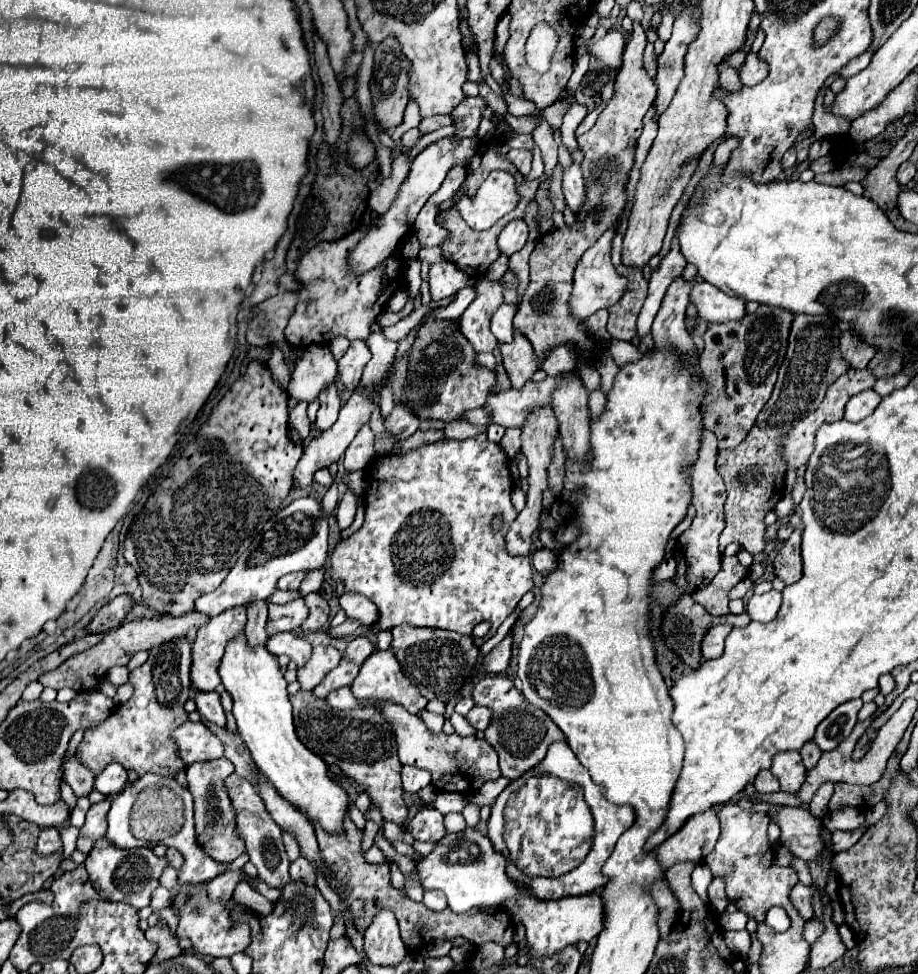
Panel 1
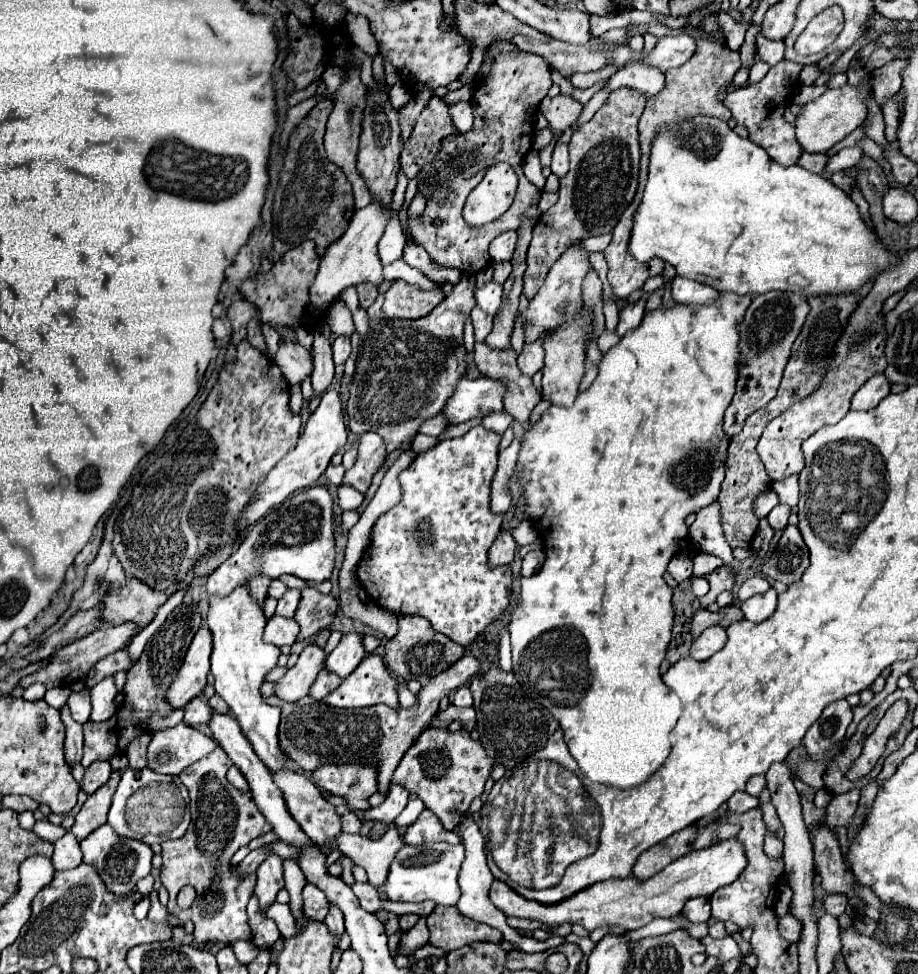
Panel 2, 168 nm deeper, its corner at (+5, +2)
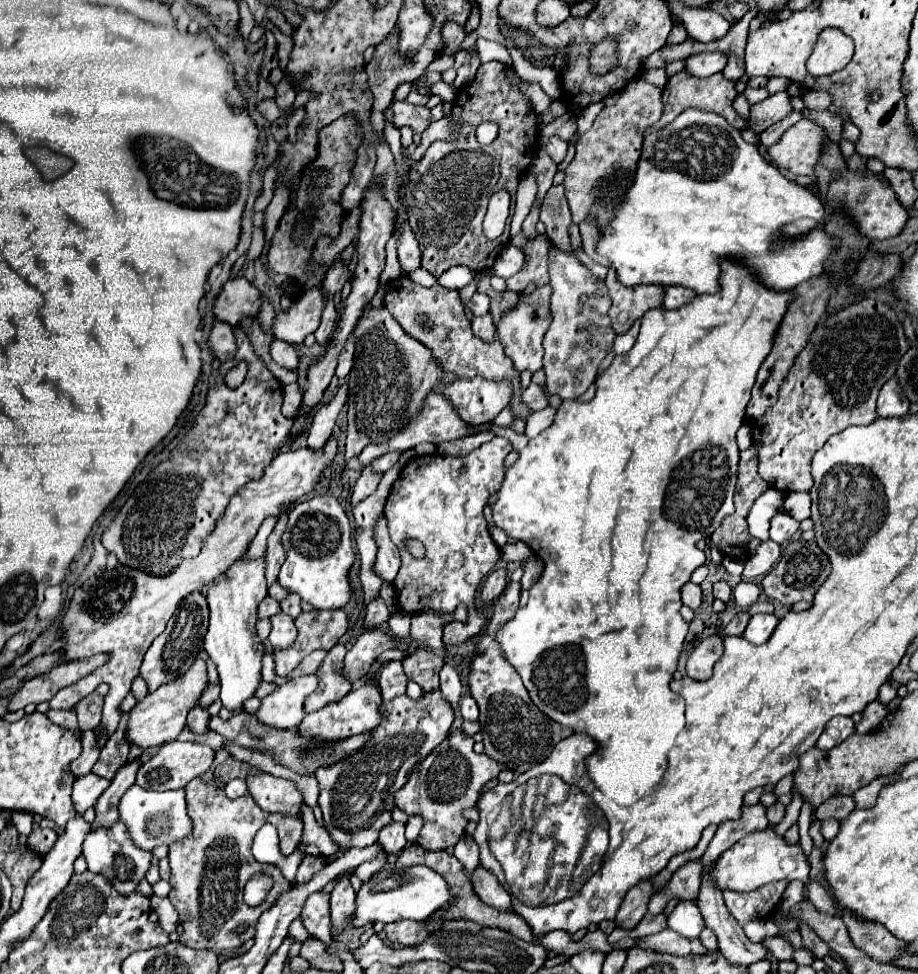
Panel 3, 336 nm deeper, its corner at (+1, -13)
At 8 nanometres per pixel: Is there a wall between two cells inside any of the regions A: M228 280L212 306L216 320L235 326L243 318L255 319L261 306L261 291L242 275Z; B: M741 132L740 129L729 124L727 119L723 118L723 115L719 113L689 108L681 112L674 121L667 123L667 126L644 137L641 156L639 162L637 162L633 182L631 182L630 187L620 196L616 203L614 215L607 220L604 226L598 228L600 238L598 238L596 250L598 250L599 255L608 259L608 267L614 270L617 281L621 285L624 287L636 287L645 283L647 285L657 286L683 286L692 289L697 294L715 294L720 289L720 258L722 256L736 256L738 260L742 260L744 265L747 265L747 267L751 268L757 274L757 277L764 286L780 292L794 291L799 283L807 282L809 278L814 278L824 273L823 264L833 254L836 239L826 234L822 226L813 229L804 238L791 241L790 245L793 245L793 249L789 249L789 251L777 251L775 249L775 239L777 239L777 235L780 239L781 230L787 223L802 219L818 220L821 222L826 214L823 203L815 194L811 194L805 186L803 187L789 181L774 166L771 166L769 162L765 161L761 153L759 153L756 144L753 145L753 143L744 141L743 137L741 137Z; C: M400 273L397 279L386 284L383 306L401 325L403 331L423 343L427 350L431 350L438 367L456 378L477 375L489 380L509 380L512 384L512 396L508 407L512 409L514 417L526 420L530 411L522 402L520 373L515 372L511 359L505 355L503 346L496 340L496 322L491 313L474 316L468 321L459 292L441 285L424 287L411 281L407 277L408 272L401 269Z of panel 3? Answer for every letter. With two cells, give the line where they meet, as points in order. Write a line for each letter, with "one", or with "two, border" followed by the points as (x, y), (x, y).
A: one
B: one
C: two, border (470, 321), (471, 329), (477, 336), (488, 341), (495, 340)

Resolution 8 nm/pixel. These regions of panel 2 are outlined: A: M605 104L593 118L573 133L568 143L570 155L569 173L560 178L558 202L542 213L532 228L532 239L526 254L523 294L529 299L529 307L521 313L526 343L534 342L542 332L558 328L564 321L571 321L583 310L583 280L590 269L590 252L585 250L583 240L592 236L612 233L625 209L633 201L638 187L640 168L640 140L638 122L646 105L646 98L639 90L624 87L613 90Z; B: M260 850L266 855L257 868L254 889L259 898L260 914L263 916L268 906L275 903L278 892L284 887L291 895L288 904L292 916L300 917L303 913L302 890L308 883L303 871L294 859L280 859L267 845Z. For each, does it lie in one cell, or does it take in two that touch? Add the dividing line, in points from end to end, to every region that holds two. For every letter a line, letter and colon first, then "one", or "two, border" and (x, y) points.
A: two, border (580, 243), (570, 246), (552, 264), (539, 289), (531, 297), (531, 300)
B: two, border (282, 859), (282, 873), (284, 886)

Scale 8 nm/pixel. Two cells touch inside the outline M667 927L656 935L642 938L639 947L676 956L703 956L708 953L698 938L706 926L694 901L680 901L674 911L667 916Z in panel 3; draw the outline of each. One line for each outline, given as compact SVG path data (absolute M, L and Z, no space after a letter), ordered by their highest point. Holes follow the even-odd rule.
M680 901L674 911L667 916L667 927L683 937L696 939L706 926L694 901Z
M666 928L664 931L656 933L656 935L648 935L642 938L639 944L640 948L653 949L658 953L668 953L676 956L686 955L706 955L708 950L700 942L699 938L688 939L680 933Z

